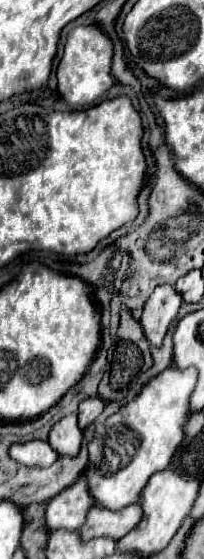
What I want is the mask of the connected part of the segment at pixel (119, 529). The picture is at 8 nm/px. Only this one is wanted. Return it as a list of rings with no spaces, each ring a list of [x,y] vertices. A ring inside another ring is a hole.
[[[131,504],[123,510],[107,510],[93,506],[87,512],[85,524],[79,528],[79,536],[83,542],[95,536],[107,536],[119,540],[123,534],[129,534],[139,524],[141,518],[143,518],[143,510],[139,504]]]

